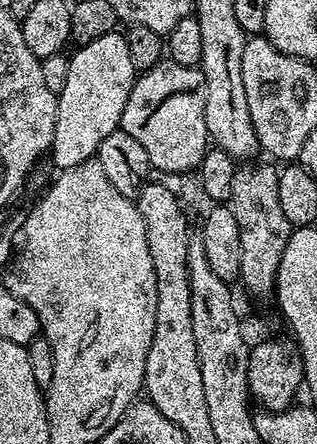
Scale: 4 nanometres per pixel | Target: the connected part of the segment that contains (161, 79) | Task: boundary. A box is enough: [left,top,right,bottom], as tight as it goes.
[120,60,211,175]

